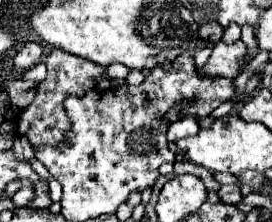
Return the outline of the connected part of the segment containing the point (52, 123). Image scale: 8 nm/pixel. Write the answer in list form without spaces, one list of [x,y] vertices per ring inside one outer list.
[[[52,49],[52,53],[46,57],[46,67],[48,75],[46,79],[38,85],[34,101],[20,113],[16,133],[20,137],[26,137],[32,147],[42,147],[42,145],[58,145],[66,131],[70,131],[70,119],[64,109],[64,99],[70,95],[84,95],[86,91],[96,87],[96,81],[106,75],[106,67],[98,67],[96,63],[90,63],[88,59],[70,55],[62,49]]]

